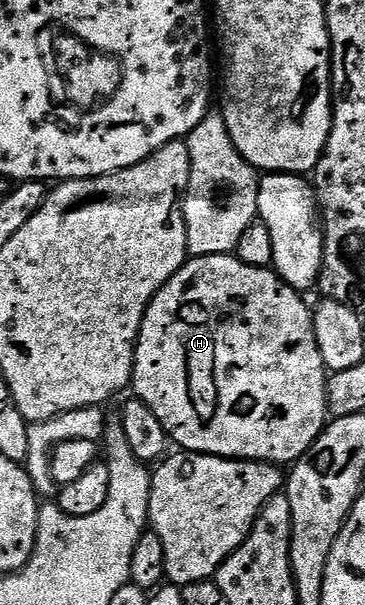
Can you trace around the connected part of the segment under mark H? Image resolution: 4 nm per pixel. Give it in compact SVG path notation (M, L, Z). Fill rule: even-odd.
M226 254L224 256L194 256L186 259L184 266L179 269L170 280L165 283L157 293L153 295L152 302L145 307L145 317L141 322L141 329L137 334L137 343L133 350L133 378L131 381L131 392L136 399L141 400L147 406L147 410L151 410L151 414L155 414L155 418L159 418L159 422L163 426L166 437L170 441L177 443L178 449L187 452L206 452L212 456L225 456L228 460L264 460L266 464L275 464L278 466L292 465L300 458L307 449L314 444L319 438L319 434L325 429L327 423L327 405L329 403L329 393L327 391L327 369L323 358L319 354L319 346L315 342L315 330L313 329L313 314L310 305L305 305L306 297L302 293L296 292L292 286L285 283L276 271L269 268L256 268L250 264L245 264L242 260L237 259L236 255Z

